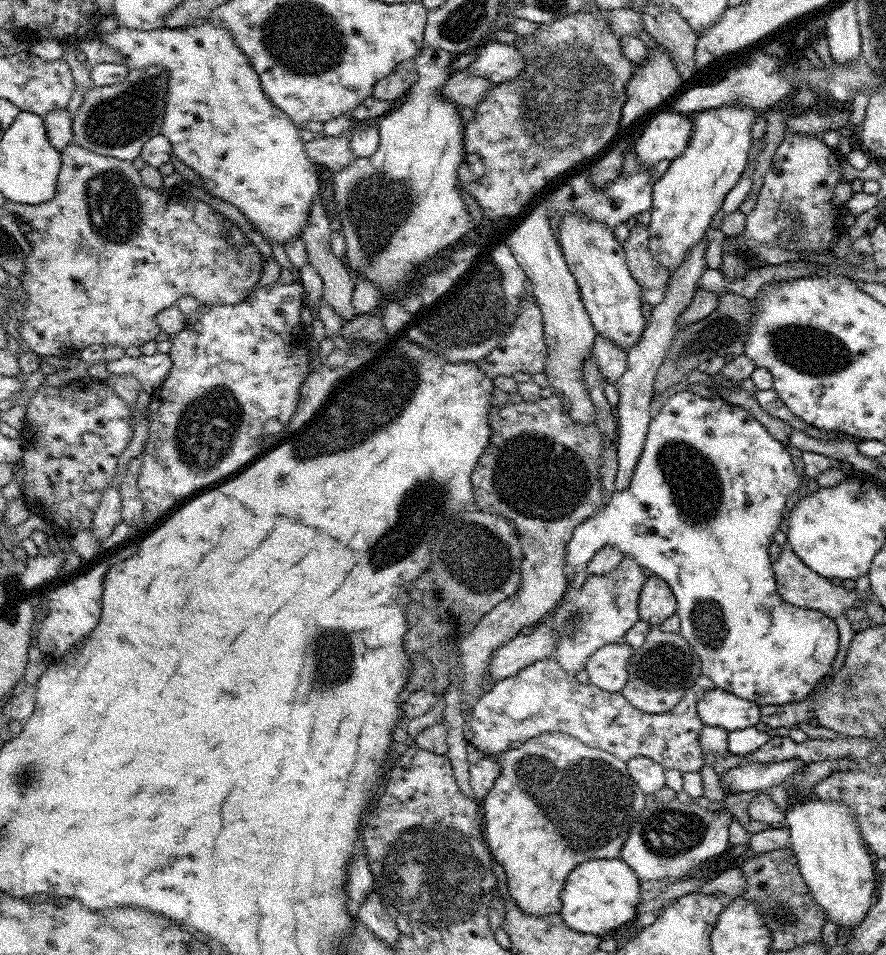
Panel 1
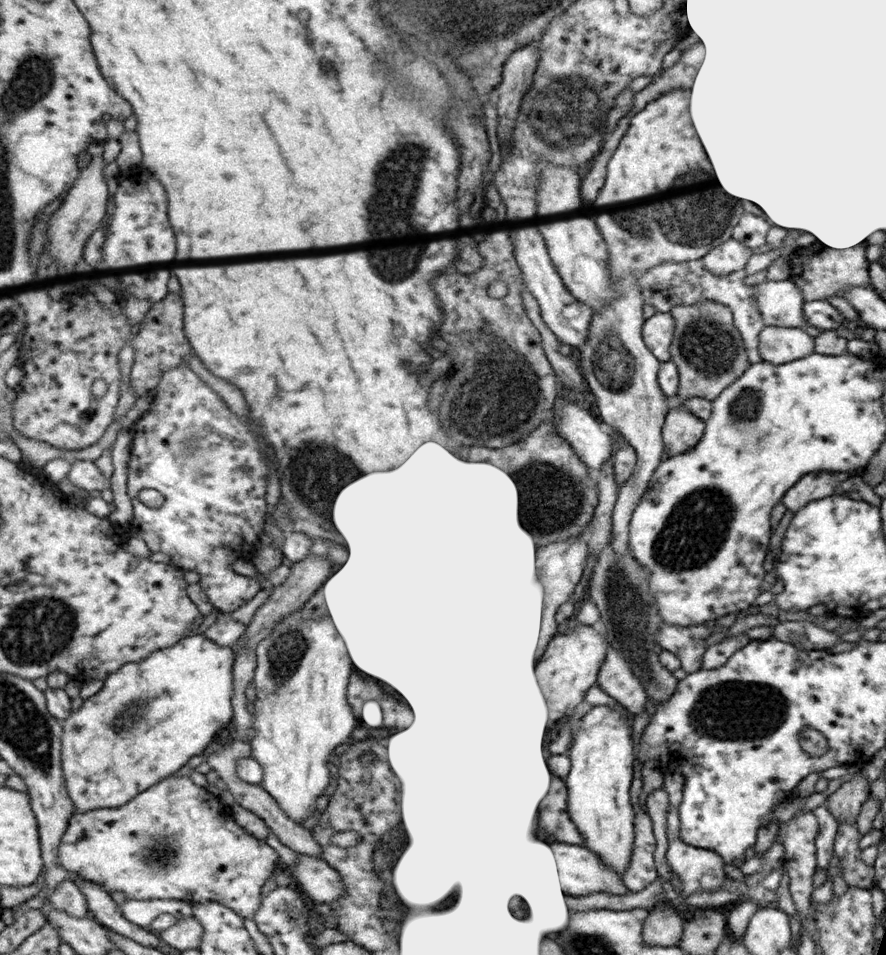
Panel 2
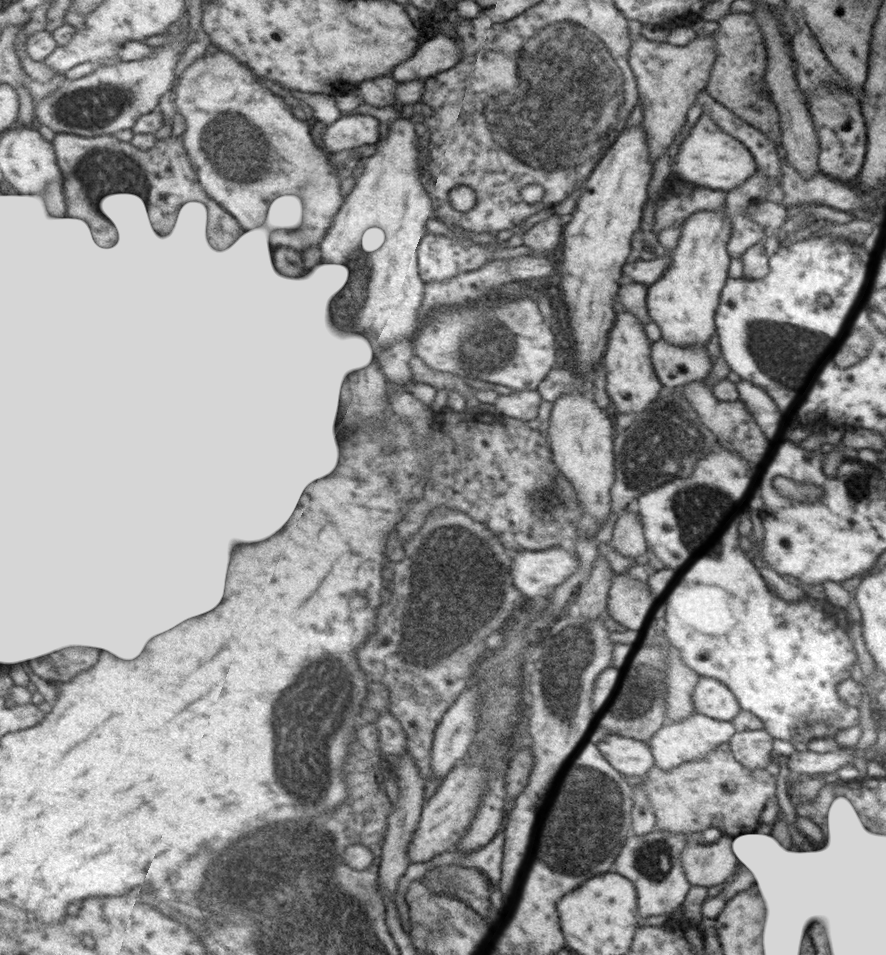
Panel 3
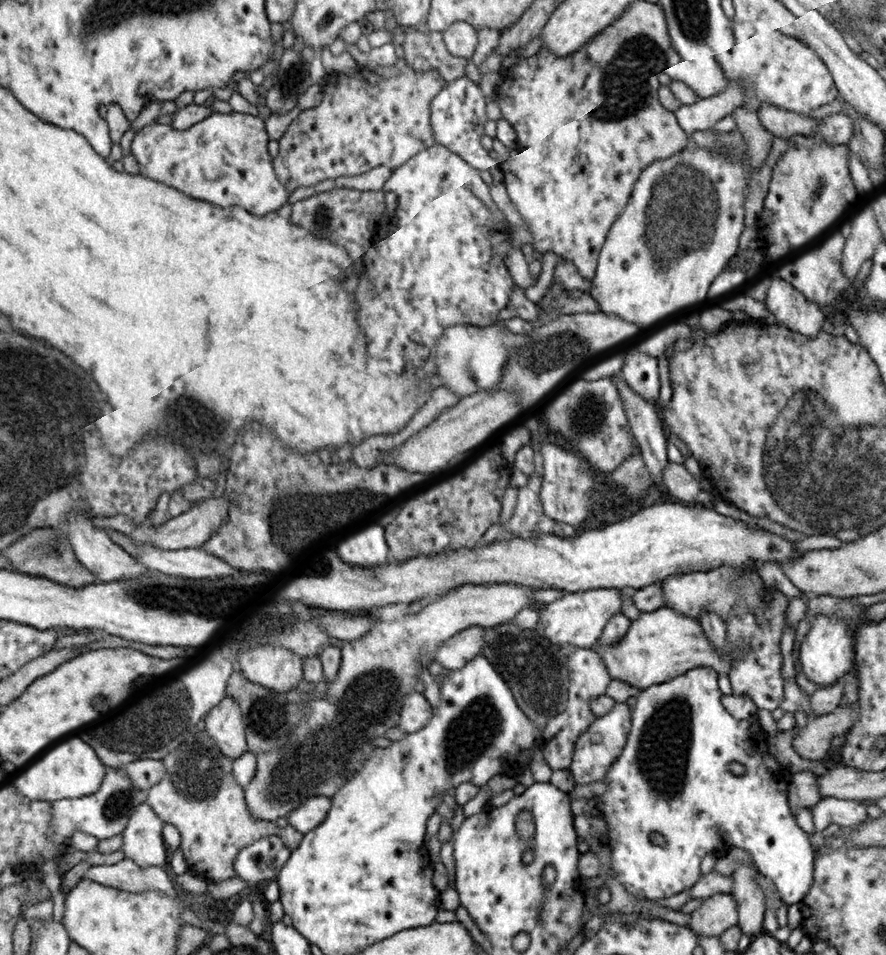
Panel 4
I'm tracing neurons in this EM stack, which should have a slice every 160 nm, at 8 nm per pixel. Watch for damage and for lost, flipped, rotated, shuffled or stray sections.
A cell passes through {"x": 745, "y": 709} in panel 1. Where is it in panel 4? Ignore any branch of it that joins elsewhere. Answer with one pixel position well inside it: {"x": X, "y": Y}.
{"x": 309, "y": 814}

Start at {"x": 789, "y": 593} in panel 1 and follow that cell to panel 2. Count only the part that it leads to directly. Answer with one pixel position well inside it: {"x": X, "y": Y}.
{"x": 818, "y": 484}

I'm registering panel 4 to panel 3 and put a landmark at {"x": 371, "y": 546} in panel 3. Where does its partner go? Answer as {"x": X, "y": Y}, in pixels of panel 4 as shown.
{"x": 365, "y": 445}

